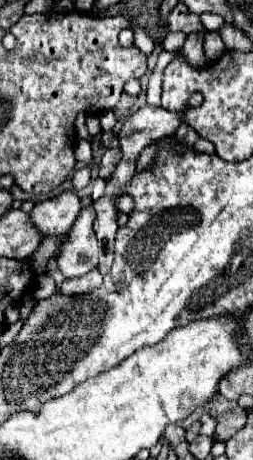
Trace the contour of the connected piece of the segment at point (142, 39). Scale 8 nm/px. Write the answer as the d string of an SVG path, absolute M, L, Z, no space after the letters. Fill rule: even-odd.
M132 25L132 31L134 31L134 45L136 45L144 55L150 55L150 53L154 51L156 41L154 41L140 25Z

